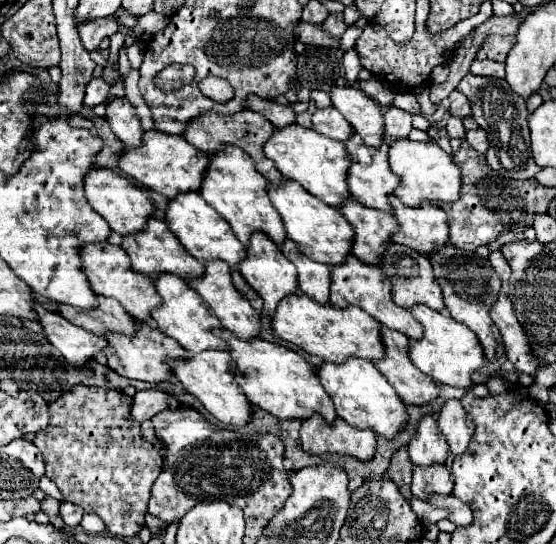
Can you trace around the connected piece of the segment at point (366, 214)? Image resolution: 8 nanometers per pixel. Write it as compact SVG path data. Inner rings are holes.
M353 198L347 200L347 204L339 210L355 228L353 254L369 266L379 266L379 258L383 258L383 246L387 246L391 242L391 234L399 230L397 218L381 210L365 208Z

